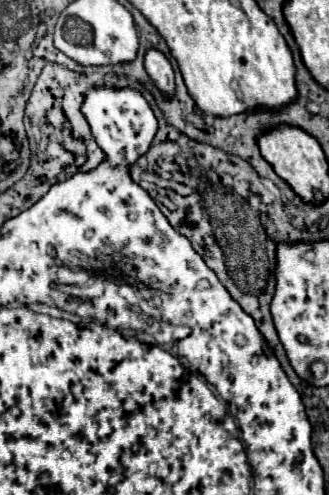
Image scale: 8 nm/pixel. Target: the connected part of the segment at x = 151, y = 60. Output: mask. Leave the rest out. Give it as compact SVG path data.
M150 50L150 52L146 52L144 64L146 64L146 72L148 72L150 80L156 84L156 88L166 98L170 98L174 94L174 72L172 72L168 58L158 50Z

